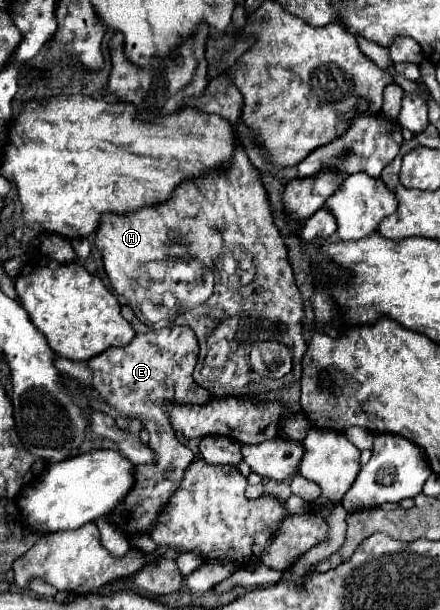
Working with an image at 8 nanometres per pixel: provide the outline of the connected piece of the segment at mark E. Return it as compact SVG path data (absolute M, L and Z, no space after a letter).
M123 306L123 316L135 330L135 338L125 348L109 348L101 356L95 356L85 362L71 362L67 358L53 358L53 364L61 374L67 374L81 384L95 388L109 406L131 412L137 416L145 430L149 432L149 446L155 452L153 464L139 464L133 468L135 484L127 496L113 508L109 514L111 524L115 524L127 538L149 534L153 524L157 524L161 512L167 508L171 496L183 480L187 466L193 462L193 452L183 446L169 422L165 402L175 400L181 404L205 404L211 394L195 384L193 370L197 364L197 338L187 326L171 326L163 330L153 330L137 320L135 312L129 306Z

